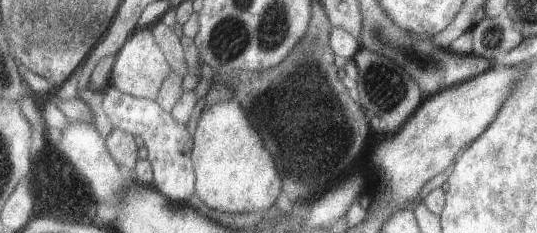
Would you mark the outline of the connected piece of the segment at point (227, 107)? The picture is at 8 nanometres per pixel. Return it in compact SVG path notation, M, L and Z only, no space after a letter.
M238 99L220 101L203 111L195 133L193 158L198 173L198 196L210 208L230 213L270 211L285 198L284 181L272 151L266 147L260 131L250 123L244 105Z

